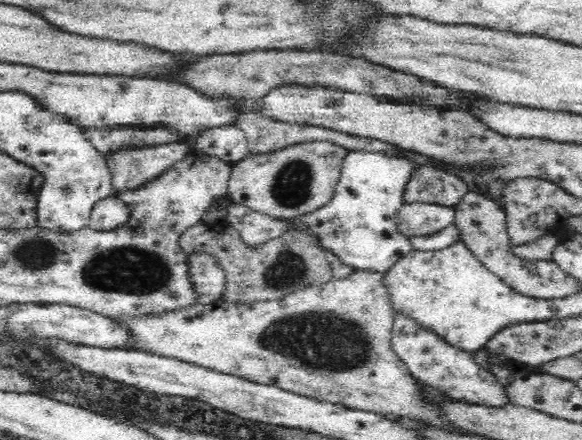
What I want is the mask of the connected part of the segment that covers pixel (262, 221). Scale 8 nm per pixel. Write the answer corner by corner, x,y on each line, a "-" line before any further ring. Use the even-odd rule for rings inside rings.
236,204
230,206
226,223
232,225
243,241
250,246
258,246
258,244
282,236
291,228
290,220
269,217
244,205

